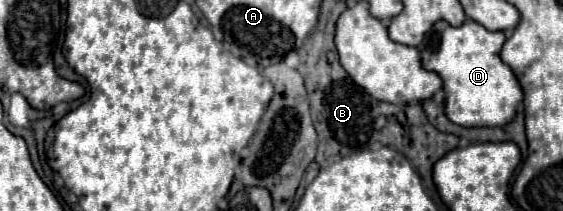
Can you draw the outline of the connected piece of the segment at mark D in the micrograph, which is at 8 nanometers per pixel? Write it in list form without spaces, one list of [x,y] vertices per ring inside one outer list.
[[[471,19],[461,27],[439,21],[425,35],[419,45],[423,67],[441,75],[445,113],[453,123],[463,127],[497,127],[507,125],[515,117],[517,103],[523,99],[523,89],[511,67],[499,57],[503,43],[503,31],[489,31]]]

